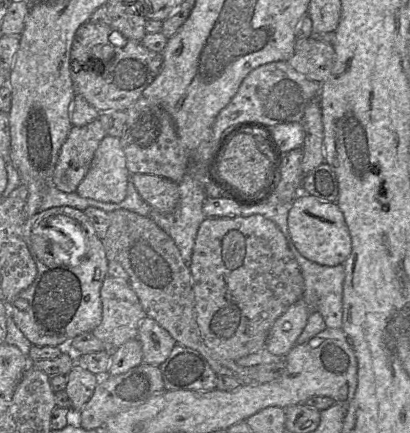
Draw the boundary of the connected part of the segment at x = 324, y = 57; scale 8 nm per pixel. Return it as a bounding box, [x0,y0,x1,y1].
[287,36,334,84]

